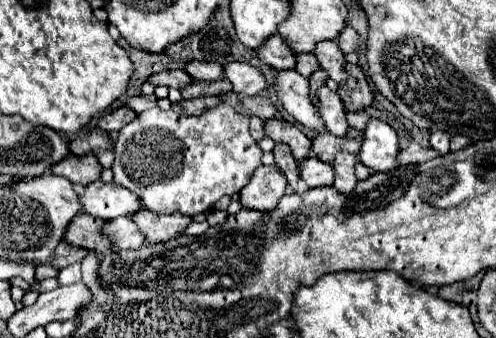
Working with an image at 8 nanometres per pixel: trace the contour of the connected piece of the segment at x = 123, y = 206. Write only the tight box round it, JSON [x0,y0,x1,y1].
[78,179,142,221]

